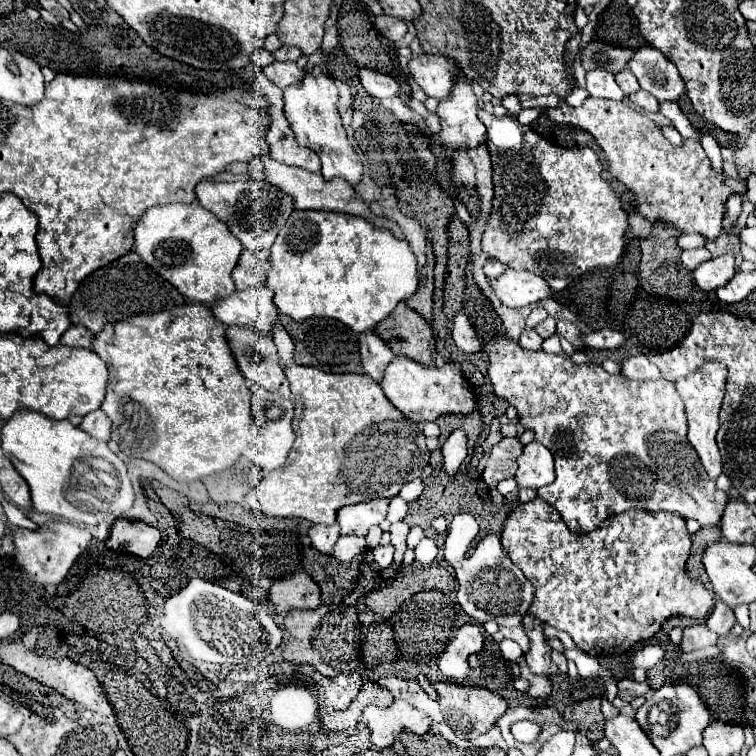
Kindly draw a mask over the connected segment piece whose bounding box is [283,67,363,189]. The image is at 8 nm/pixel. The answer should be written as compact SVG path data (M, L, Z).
M317 67L309 73L305 73L305 79L299 87L285 89L285 107L283 109L285 109L285 117L291 125L291 129L295 133L297 143L319 155L323 177L327 181L331 181L333 177L341 177L355 189L363 179L363 165L343 131L341 117L337 111L337 87L329 79L329 75L325 75Z

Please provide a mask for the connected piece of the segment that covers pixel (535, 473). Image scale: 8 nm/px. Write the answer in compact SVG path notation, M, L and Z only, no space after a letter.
M537 441L523 447L523 453L517 459L517 465L519 469L515 473L515 481L519 487L539 489L555 481L553 455L549 453L549 449L545 449L545 445Z

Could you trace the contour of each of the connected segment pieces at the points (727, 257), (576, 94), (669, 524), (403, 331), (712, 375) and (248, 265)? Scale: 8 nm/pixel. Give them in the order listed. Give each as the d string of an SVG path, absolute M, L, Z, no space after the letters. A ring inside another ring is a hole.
M725 253L721 257L715 257L711 261L705 261L699 265L699 269L693 271L695 283L701 291L717 291L719 287L725 287L735 275L733 255Z
M574 88L571 94L565 99L565 102L572 107L580 106L585 99L589 96L589 93L586 89Z
M533 499L529 503L519 503L509 513L501 533L501 543L509 559L535 587L529 615L569 633L575 645L589 655L623 655L635 643L651 639L669 617L683 615L703 619L709 615L713 605L713 595L685 573L691 535L685 527L685 519L675 513L627 511L623 515L615 515L613 521L603 523L595 533L587 533L587 537L573 537L551 505Z
M399 303L395 311L375 327L375 333L389 341L393 353L407 355L425 367L435 367L437 351L431 325L405 303Z
M709 361L707 365L703 365L701 371L693 373L691 377L675 381L675 387L677 387L677 391L679 391L679 395L685 403L685 411L687 411L689 443L697 451L701 465L711 479L717 479L723 473L721 455L719 455L719 449L717 449L717 443L715 443L715 433L719 429L719 405L721 405L721 399L723 399L723 393L725 393L725 377L727 377L725 371L727 369L723 369L719 363Z
M243 251L235 269L233 269L233 283L239 291L247 291L257 285L265 285L265 273L255 265L255 255Z

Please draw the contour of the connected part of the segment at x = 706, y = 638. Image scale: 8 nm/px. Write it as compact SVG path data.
M699 623L699 625L691 625L687 629L683 629L683 641L681 641L681 651L689 653L689 651L697 651L697 649L705 649L711 645L717 645L717 635L711 633L707 629L707 625Z

